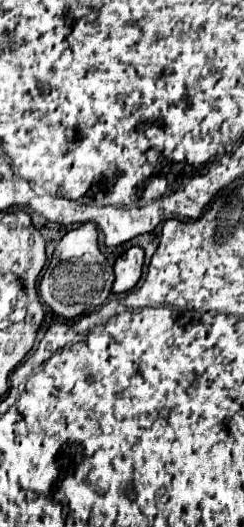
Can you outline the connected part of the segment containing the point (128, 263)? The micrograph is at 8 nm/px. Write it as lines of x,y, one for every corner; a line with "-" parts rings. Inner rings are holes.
132,247
122,257
118,257
118,261
114,265
116,279
114,279
112,291
128,293
140,281
142,265
144,265
144,249
142,247

